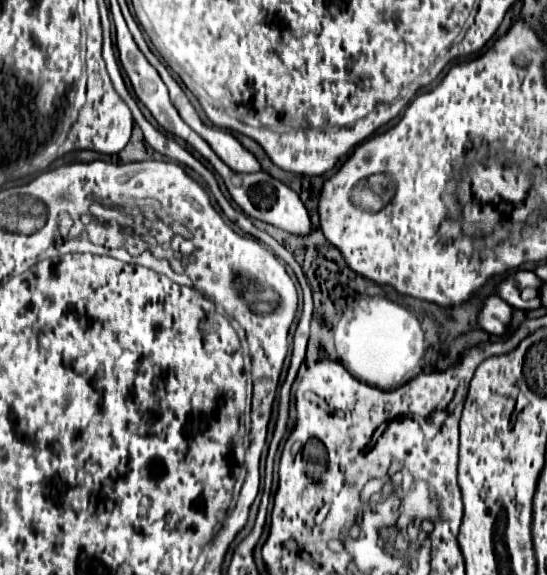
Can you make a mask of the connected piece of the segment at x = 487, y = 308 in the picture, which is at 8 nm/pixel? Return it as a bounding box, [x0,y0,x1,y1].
[476,296,512,334]

